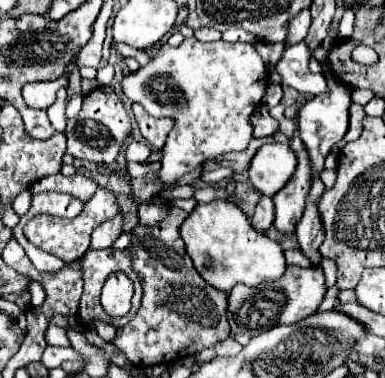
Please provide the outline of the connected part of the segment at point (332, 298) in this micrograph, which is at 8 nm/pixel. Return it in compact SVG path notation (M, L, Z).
M336 285L329 288L321 305L319 306L318 311L327 311L333 309L335 305L339 302L338 292L339 288Z

